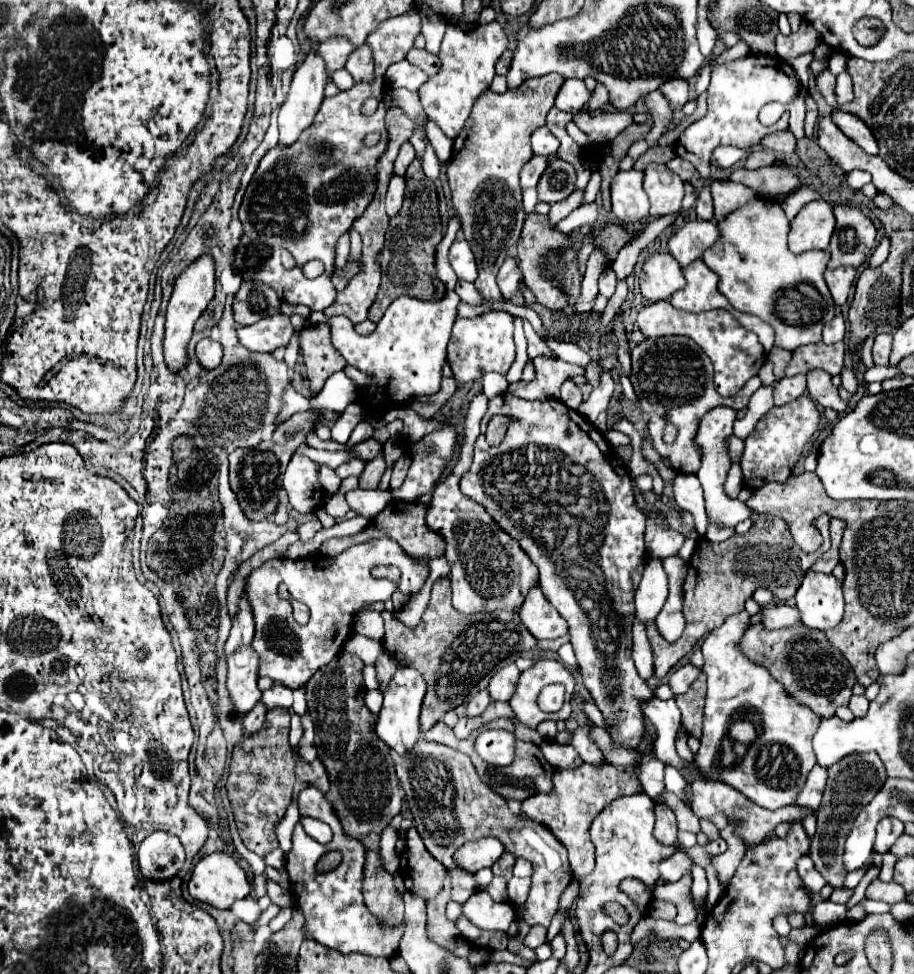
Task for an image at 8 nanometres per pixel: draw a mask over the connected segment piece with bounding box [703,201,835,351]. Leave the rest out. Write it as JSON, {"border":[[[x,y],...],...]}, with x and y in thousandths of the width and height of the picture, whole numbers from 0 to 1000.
{"border":[[[824,206],[804,219],[800,219],[793,227],[787,229],[789,243],[787,247],[769,260],[771,272],[787,282],[787,301],[798,307],[798,311],[806,319],[824,321],[848,338],[848,354],[854,358],[872,358],[874,354],[896,352],[898,338],[905,330],[914,325],[914,313],[909,301],[903,291],[903,276],[909,266],[907,258],[883,258],[883,260],[865,260],[861,254],[863,241],[863,225],[850,208],[841,206]]]}

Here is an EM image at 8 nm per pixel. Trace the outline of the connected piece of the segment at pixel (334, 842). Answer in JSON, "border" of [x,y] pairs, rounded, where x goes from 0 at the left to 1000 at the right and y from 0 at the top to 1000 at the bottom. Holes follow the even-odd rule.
{"border":[[[336,808],[327,814],[327,835],[345,839],[349,843],[356,843],[362,851],[364,851],[364,861],[358,868],[347,866],[345,861],[340,861],[329,845],[323,847],[321,853],[321,872],[314,876],[314,886],[312,892],[316,894],[316,902],[318,902],[318,919],[321,925],[325,927],[325,931],[332,935],[334,939],[334,950],[332,950],[332,960],[345,964],[347,968],[369,974],[373,978],[402,978],[402,980],[415,980],[415,983],[430,983],[434,978],[437,972],[437,964],[441,960],[441,948],[434,950],[432,954],[423,954],[419,956],[417,950],[412,948],[412,944],[402,935],[399,927],[397,927],[397,886],[399,886],[399,870],[397,866],[393,866],[393,861],[382,859],[377,853],[373,853],[373,845],[364,835],[362,824],[356,820],[356,816],[345,810],[345,808]],[[360,872],[369,872],[375,878],[375,884],[371,888],[371,892],[364,892],[360,896],[347,896],[345,894],[345,886],[349,884],[349,880],[353,876],[358,876]]]}

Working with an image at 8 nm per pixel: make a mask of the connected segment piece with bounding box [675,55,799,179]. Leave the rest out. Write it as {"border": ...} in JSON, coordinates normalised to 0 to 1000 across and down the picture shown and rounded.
{"border":[[[815,56],[813,61],[793,65],[793,67],[782,67],[778,75],[778,87],[774,93],[774,118],[760,126],[756,126],[743,141],[741,145],[741,161],[752,163],[760,169],[765,180],[769,184],[776,184],[776,165],[778,165],[778,155],[784,149],[802,149],[802,151],[819,151],[830,147],[837,139],[857,134],[861,132],[863,124],[863,114],[854,118],[854,122],[844,128],[835,130],[828,122],[830,114],[835,108],[844,104],[852,106],[863,106],[872,98],[872,81],[868,71],[854,63],[852,59],[844,56]]]}

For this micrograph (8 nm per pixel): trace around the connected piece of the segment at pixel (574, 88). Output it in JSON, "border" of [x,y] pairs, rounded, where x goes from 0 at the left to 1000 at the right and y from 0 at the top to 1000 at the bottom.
{"border":[[[618,81],[616,89],[609,95],[607,110],[614,112],[614,114],[629,116],[629,114],[633,114],[633,112],[638,112],[642,108],[644,100],[647,100],[647,95],[642,93],[638,83],[633,83],[633,81]]]}

